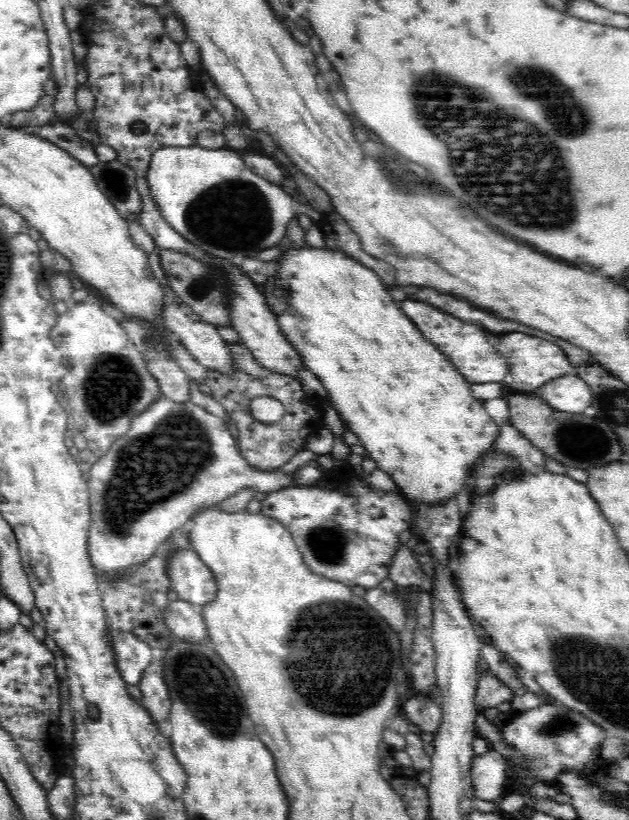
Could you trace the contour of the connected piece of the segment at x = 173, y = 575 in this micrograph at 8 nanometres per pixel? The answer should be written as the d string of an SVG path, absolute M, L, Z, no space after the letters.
M192 548L176 550L167 561L172 597L195 606L208 605L218 592L215 574Z

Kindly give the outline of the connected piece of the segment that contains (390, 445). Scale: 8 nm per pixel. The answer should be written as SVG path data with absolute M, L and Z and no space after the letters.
M291 244L290 249L283 252L279 258L280 262L282 262L282 264L279 264L280 272L276 276L269 278L266 281L268 284L263 284L261 292L267 298L268 304L272 302L270 306L276 306L276 310L280 310L278 322L279 324L284 322L284 326L280 326L280 330L284 332L284 337L288 338L288 341L296 346L296 350L299 350L300 355L302 355L304 365L308 365L308 370L320 379L327 392L330 393L328 398L331 400L331 405L338 411L345 427L349 428L358 438L358 442L365 447L366 454L376 463L377 468L388 473L396 486L402 488L402 496L405 499L412 498L417 503L439 504L442 506L446 500L452 500L454 496L458 496L464 490L468 490L468 482L474 480L472 474L470 474L472 468L476 466L474 460L480 460L486 452L492 450L492 446L494 446L494 442L498 438L498 432L500 432L500 428L494 424L494 420L486 414L484 406L480 406L478 399L472 396L470 390L471 382L468 382L448 362L448 358L436 346L432 346L420 334L420 329L416 330L414 322L398 306L394 306L394 302L388 296L388 292L384 290L382 282L378 280L378 276L370 268L354 262L352 258L344 256L342 252L336 252L335 248L334 250L322 250L320 252L318 248L312 248L311 246L296 248Z

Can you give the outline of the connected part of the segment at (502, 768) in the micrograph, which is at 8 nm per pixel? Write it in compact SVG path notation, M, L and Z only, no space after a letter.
M490 750L472 762L472 789L476 798L494 801L504 793L504 780L511 773L511 760Z

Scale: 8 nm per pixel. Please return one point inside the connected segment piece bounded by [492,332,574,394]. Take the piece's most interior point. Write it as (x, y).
(534, 361)

